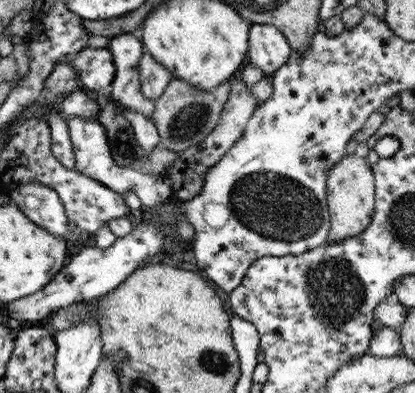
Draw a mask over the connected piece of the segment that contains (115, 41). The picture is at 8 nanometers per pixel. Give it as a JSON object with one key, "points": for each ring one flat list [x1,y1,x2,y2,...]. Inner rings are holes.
{"points":[[133,33,111,37,108,49,111,51,116,73,110,84,110,96,123,106,135,112,145,113,151,118,154,101,147,100,140,87,138,64,145,51,143,43]]}

